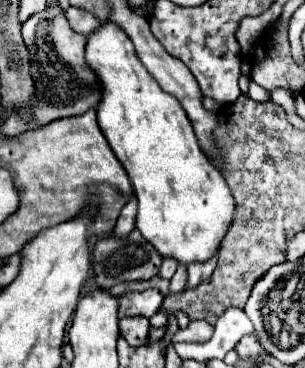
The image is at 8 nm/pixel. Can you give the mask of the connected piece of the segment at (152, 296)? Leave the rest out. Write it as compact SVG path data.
M144 290L144 292L132 292L118 298L120 300L120 318L128 316L146 316L150 318L162 304L162 294L158 290Z

